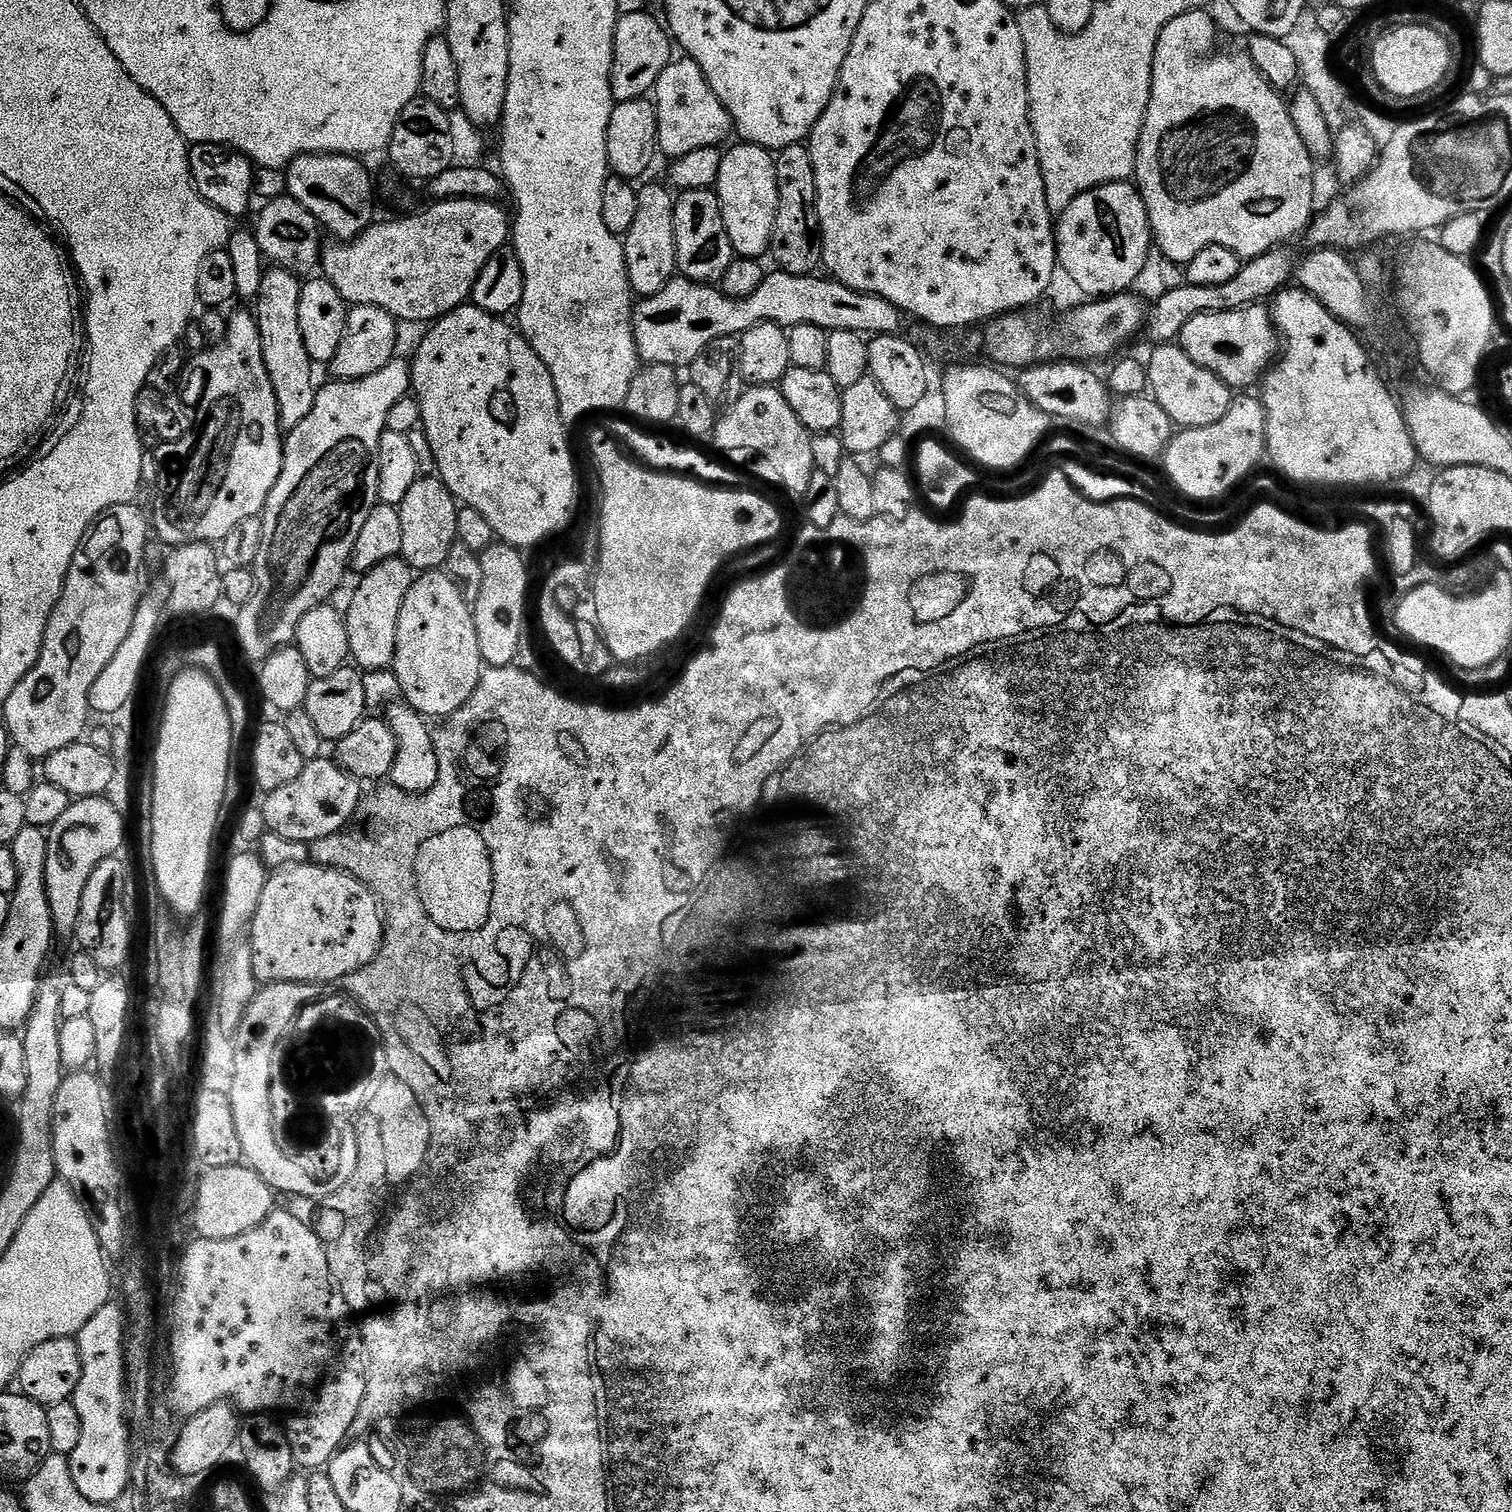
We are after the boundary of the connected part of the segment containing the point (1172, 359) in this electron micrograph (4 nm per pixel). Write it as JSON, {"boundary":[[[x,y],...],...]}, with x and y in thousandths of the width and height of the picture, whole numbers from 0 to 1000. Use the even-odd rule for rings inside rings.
{"boundary":[[[780,227],[769,228],[761,231],[762,236],[758,238],[761,261],[769,271],[771,271],[771,274],[774,274],[778,284],[803,282],[803,279],[811,276],[816,259],[811,253],[808,253],[808,250],[806,250],[806,247],[792,242],[787,234],[780,231]]]}

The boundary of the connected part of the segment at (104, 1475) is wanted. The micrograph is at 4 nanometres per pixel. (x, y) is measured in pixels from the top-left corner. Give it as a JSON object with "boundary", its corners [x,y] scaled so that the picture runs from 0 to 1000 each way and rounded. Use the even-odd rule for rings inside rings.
{"boundary":[[[72,861],[54,877],[50,884],[54,898],[54,911],[47,927],[54,938],[54,952],[45,964],[49,983],[60,993],[76,995],[87,981],[89,960],[85,956],[86,946],[82,937],[82,888],[83,884],[83,866],[79,862]]]}

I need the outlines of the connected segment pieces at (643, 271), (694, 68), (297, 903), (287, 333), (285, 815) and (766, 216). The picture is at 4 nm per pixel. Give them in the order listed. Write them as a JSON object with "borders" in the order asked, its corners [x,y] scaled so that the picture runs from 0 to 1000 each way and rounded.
{"borders":[[[[429,122],[422,126],[422,142],[419,149],[411,157],[414,168],[414,179],[417,189],[421,196],[428,197],[435,194],[448,182],[447,158],[446,157],[446,139],[447,133],[445,128],[437,122]]],[[[454,38],[445,39],[435,52],[433,68],[435,75],[435,98],[442,104],[465,98],[476,98],[478,93],[485,89],[483,75],[480,70],[475,67],[475,62],[470,60],[470,54],[467,54],[467,49],[464,49],[462,41]]],[[[202,570],[200,571],[190,571],[188,574],[183,574],[178,579],[175,583],[175,588],[173,589],[173,597],[171,597],[170,604],[165,610],[165,626],[167,628],[167,636],[168,636],[168,644],[173,651],[183,651],[184,649],[202,649],[203,651],[216,651],[222,651],[221,649],[229,648],[231,644],[235,643],[240,644],[241,640],[245,638],[251,630],[251,626],[254,624],[254,612],[255,606],[253,603],[253,599],[245,589],[237,581],[234,581],[231,577],[227,577],[223,574],[218,574],[216,571],[207,571]]],[[[178,177],[173,184],[173,192],[168,198],[169,215],[173,221],[173,231],[176,245],[184,263],[186,284],[192,284],[208,271],[210,254],[206,252],[208,239],[200,226],[200,215],[197,213],[197,197],[200,190],[199,183],[188,177]]],[[[222,502],[204,503],[194,517],[189,517],[189,520],[184,520],[184,522],[174,527],[173,534],[177,550],[204,560],[208,556],[218,554],[222,550],[228,550],[232,546],[230,544],[233,539],[235,537],[236,539],[239,534],[238,521],[239,517],[224,508]]],[[[487,94],[482,101],[478,103],[472,126],[478,139],[480,155],[483,155],[485,167],[493,172],[507,170],[515,142],[515,118],[511,101],[501,95]]]]}

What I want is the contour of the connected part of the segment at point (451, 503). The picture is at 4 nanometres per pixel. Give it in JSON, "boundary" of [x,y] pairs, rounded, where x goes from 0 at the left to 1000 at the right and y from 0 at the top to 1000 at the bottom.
{"boundary":[[[278,315],[271,321],[269,329],[264,333],[266,343],[266,364],[265,368],[276,379],[293,376],[296,372],[298,364],[303,358],[303,340],[304,336],[299,325],[288,315]]]}

